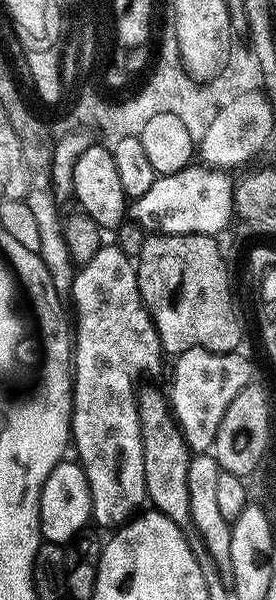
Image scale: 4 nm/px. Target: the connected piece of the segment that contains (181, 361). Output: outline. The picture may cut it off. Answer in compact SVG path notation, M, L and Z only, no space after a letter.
M191 348L176 355L173 366L173 387L167 390L167 397L173 411L173 418L186 445L193 452L212 451L215 432L223 420L223 412L244 386L250 385L253 366L241 352L220 354L203 348Z

